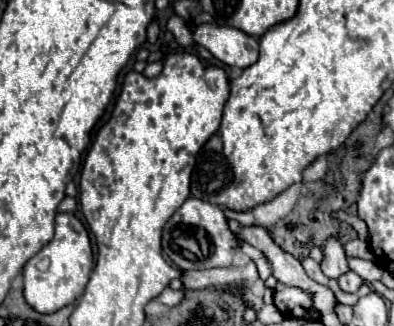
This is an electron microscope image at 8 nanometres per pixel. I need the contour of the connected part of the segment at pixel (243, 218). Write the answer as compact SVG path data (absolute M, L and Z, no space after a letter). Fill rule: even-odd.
M224 209L224 213L226 213L228 219L236 219L242 225L254 225L254 217L252 217L250 211L230 211L230 209Z

